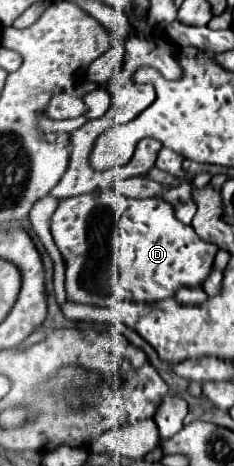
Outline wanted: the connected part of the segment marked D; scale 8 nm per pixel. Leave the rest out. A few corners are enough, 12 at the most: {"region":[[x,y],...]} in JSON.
{"region":[[60,200],[50,228],[68,302],[114,246],[116,296],[202,286],[218,252],[166,200]]}

